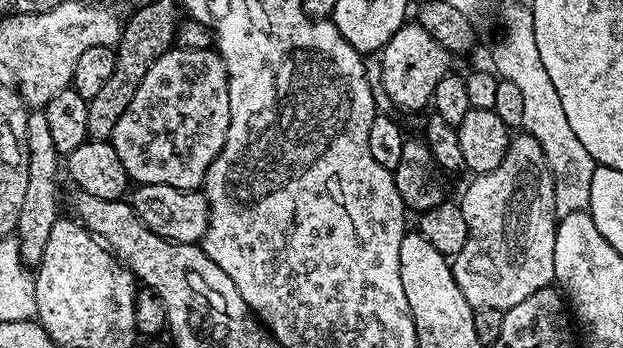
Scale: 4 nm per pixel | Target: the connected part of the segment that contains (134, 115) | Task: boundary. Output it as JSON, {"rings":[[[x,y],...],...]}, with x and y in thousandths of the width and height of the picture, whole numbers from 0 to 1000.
{"rings":[[[278,138],[247,172],[247,184],[241,184],[241,207],[228,218],[228,241],[222,241],[215,287],[209,287],[202,322],[196,322],[196,345],[183,356],[177,405],[213,526],[266,529],[287,546],[321,546],[337,471],[350,448],[363,402],[368,368],[369,264],[360,175],[340,138]]]}

